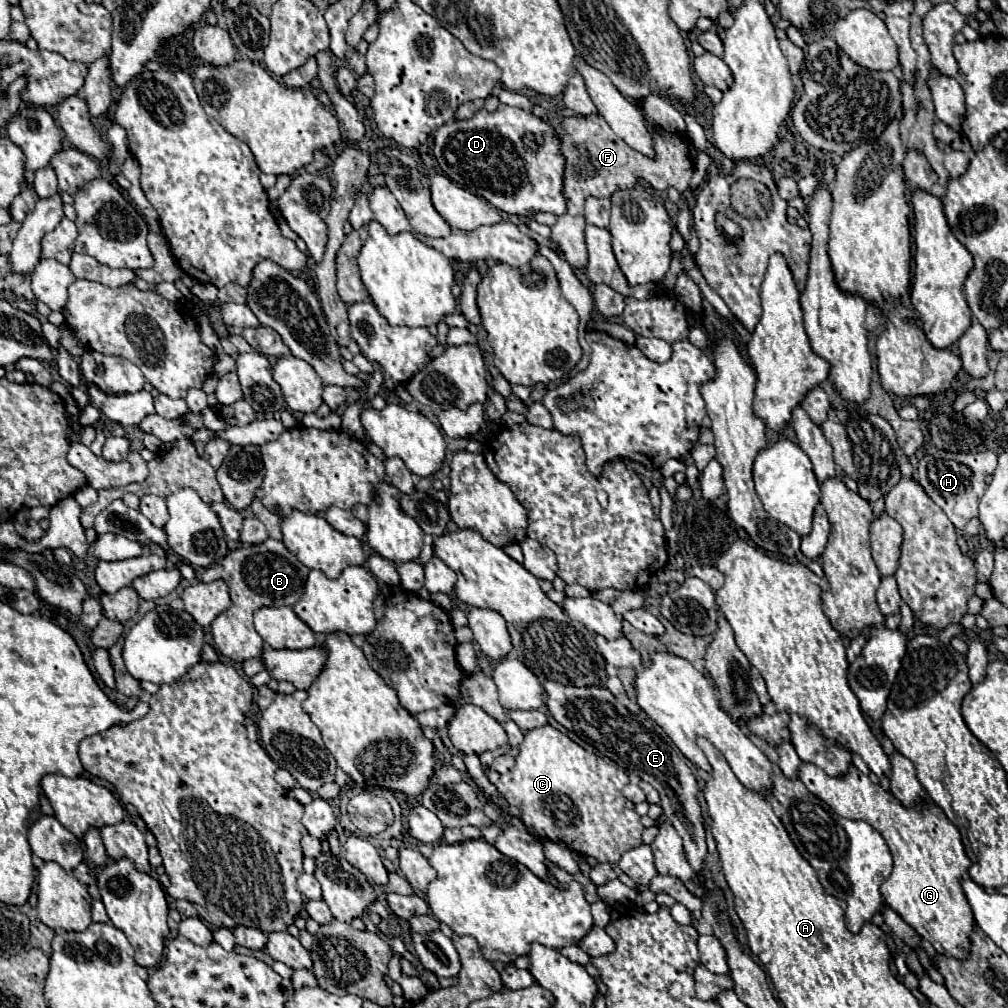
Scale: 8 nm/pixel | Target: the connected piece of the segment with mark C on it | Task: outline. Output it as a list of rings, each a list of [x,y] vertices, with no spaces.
[[[543,726],[525,732],[523,742],[519,744],[517,764],[509,772],[501,774],[497,782],[497,790],[523,812],[523,824],[529,826],[537,836],[547,838],[555,844],[563,844],[581,856],[593,856],[597,862],[617,864],[621,856],[641,846],[641,834],[645,826],[641,824],[641,816],[627,808],[627,798],[623,796],[623,786],[627,784],[627,774],[613,762],[581,748],[569,736],[561,734],[553,726]]]

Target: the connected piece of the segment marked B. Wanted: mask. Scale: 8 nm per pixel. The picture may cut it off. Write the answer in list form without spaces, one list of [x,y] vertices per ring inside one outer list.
[[[269,538],[267,542],[261,542],[261,544],[255,544],[255,546],[241,546],[233,552],[229,552],[219,564],[207,568],[203,572],[203,582],[211,582],[211,580],[225,580],[227,586],[229,586],[229,594],[231,594],[231,600],[233,600],[233,606],[229,610],[225,610],[223,614],[219,614],[213,624],[211,624],[211,634],[213,634],[213,642],[217,646],[217,650],[231,658],[233,662],[245,662],[249,658],[259,658],[261,652],[263,652],[263,638],[255,632],[255,626],[253,626],[253,612],[263,608],[263,606],[293,606],[301,600],[303,592],[305,592],[305,580],[307,580],[307,574],[309,574],[309,568],[305,564],[301,564],[297,560],[295,554],[291,554],[287,550],[287,546],[279,540],[273,540]]]

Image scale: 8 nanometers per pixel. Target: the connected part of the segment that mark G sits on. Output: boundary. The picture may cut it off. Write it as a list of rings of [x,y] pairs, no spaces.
[[[815,764],[801,766],[801,782],[829,804],[839,816],[847,820],[863,820],[873,826],[883,838],[893,856],[891,876],[883,882],[881,894],[915,932],[931,942],[931,946],[949,958],[965,960],[971,948],[973,912],[963,894],[961,880],[971,868],[971,860],[961,844],[957,826],[951,826],[943,812],[933,802],[923,802],[917,808],[905,808],[891,792],[885,792],[869,776],[861,774],[855,766],[843,778],[823,774]]]

